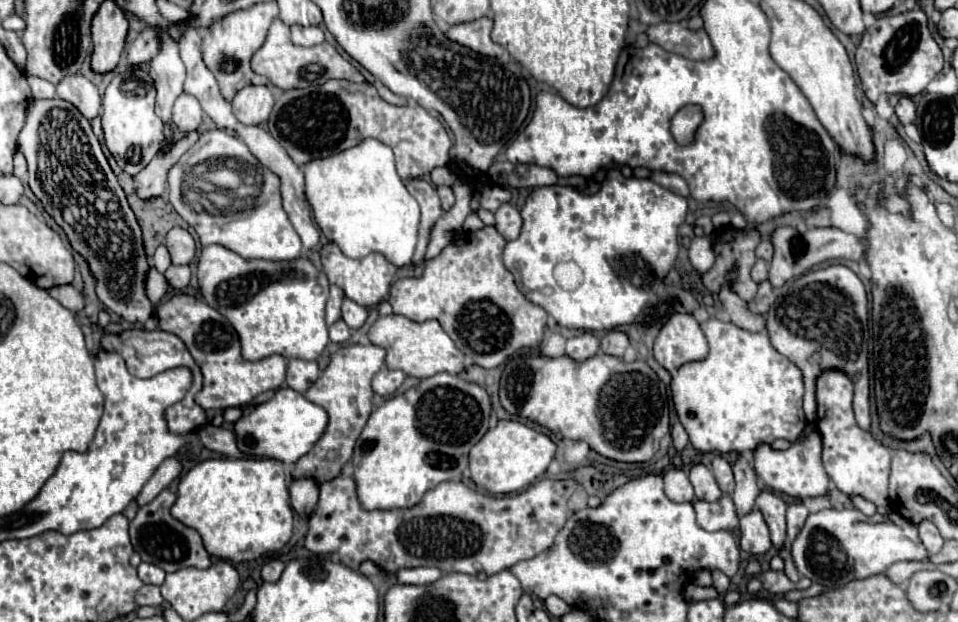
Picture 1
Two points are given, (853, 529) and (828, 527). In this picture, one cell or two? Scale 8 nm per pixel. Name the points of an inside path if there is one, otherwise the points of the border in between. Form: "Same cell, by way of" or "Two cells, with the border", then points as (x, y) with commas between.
Same cell, by way of (839, 520)

